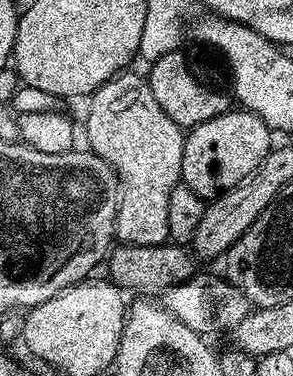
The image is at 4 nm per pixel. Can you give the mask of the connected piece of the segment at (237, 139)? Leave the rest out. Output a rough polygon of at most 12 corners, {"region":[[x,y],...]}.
{"region":[[231,108],[185,134],[181,182],[212,200],[259,169],[268,124]]}

